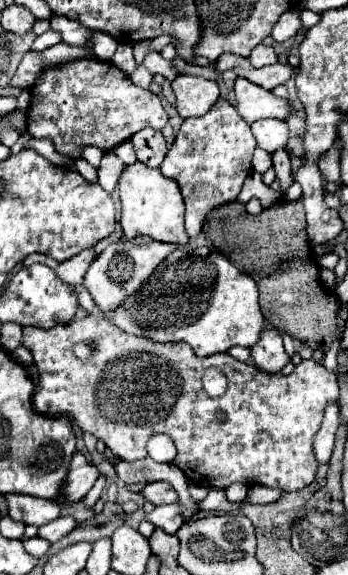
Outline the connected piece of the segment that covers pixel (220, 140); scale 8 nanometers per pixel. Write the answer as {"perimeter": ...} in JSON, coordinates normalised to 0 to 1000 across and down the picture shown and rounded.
{"perimeter":[[[629,169],[583,203],[526,210],[503,249],[486,256],[480,273],[463,287],[463,301],[474,308],[497,308],[526,336],[529,386],[549,423],[560,423],[560,416],[572,412],[583,381],[612,360],[681,346],[704,308],[724,299],[727,263],[733,242],[716,217],[641,169]]]}

